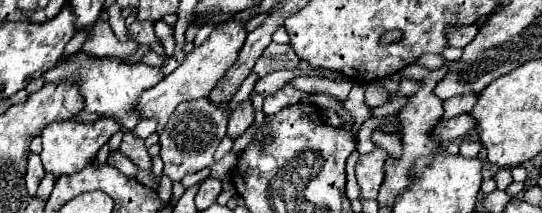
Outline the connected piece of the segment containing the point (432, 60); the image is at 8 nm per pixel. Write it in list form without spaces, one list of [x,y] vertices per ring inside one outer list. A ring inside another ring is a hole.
[[[422,55],[418,59],[418,65],[426,67],[428,71],[434,71],[434,69],[440,69],[444,65],[444,57],[442,55]]]

